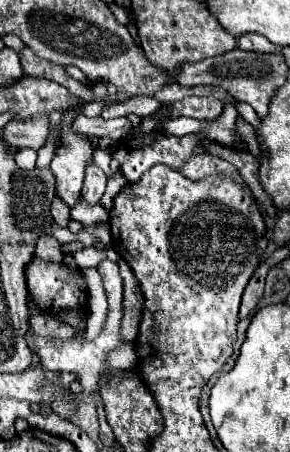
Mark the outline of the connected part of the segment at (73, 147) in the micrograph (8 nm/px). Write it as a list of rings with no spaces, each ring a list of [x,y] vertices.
[[[64,112],[64,128],[62,128],[62,148],[55,151],[50,168],[56,176],[56,194],[68,204],[74,206],[80,200],[84,170],[92,156],[92,144],[88,136],[74,134],[70,130],[72,120],[78,112]]]

